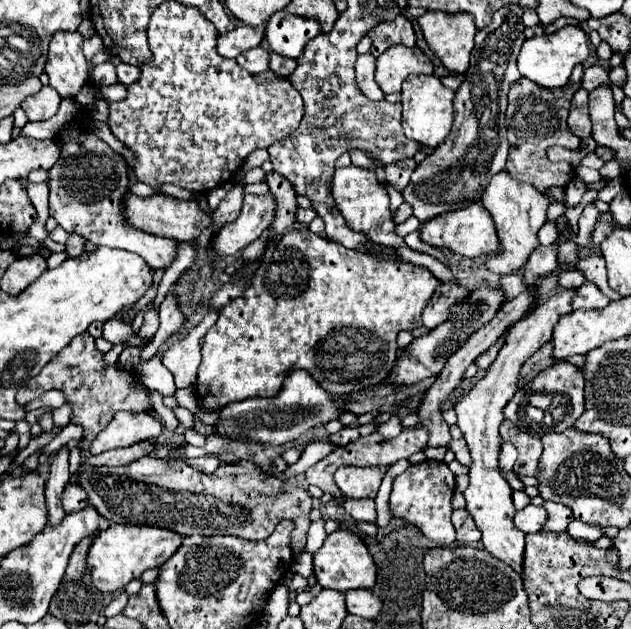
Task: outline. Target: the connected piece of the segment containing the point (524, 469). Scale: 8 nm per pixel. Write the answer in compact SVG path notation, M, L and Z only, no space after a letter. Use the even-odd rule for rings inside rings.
M502 421L500 425L502 439L512 443L518 449L518 459L514 463L514 471L522 475L536 475L538 473L538 459L542 453L542 443L538 437L518 431L510 421Z

